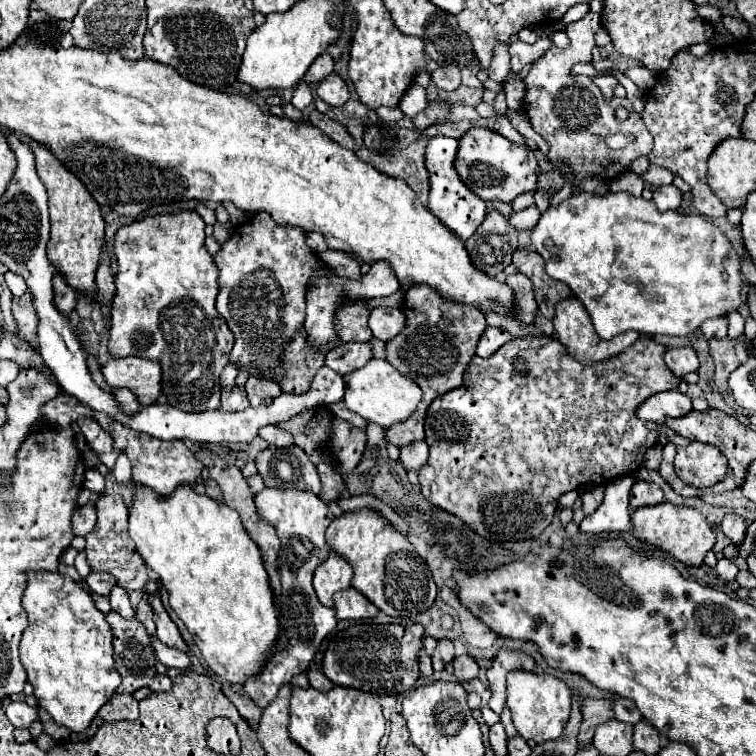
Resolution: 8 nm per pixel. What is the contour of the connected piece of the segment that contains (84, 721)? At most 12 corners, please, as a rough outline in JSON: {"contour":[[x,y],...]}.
{"contour":[[28,573],[20,661],[84,731],[114,695],[112,629],[66,575]]}

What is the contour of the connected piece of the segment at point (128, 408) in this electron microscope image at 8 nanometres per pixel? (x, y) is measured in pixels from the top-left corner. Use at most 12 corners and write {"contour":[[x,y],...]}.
{"contour":[[128,389],[112,391],[122,413],[134,415],[138,405]]}

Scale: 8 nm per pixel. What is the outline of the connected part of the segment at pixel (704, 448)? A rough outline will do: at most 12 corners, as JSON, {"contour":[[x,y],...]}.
{"contour":[[682,437],[674,469],[692,487],[726,477],[726,457]]}

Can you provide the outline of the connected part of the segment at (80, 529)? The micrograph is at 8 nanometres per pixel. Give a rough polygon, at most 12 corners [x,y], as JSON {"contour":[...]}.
{"contour":[[94,505],[76,507],[72,515],[74,535],[86,535],[94,529]]}

